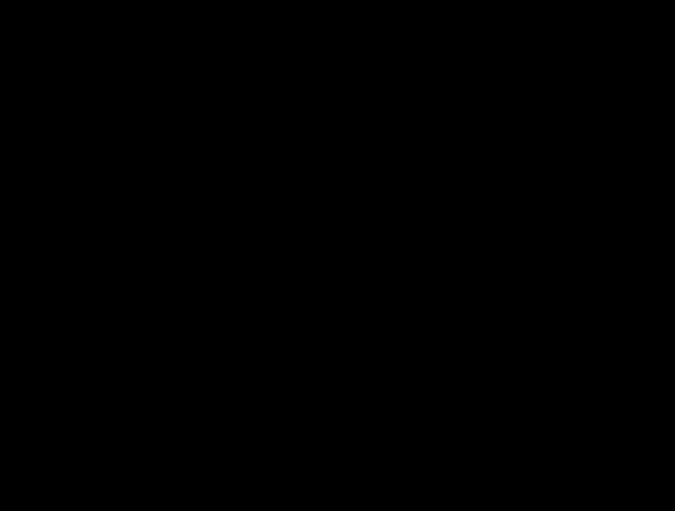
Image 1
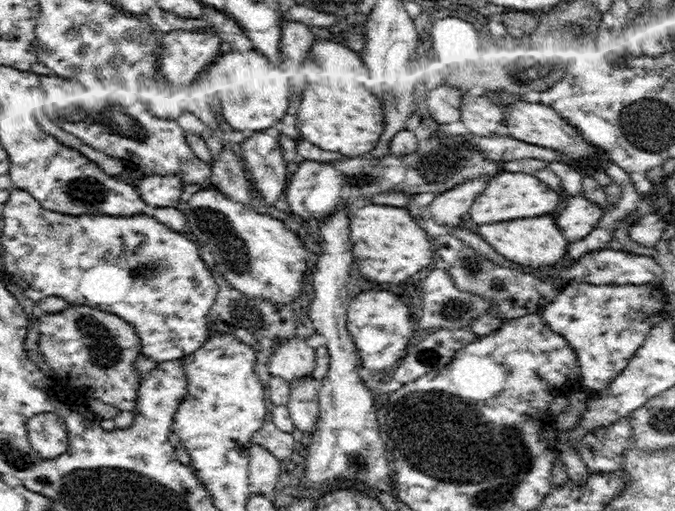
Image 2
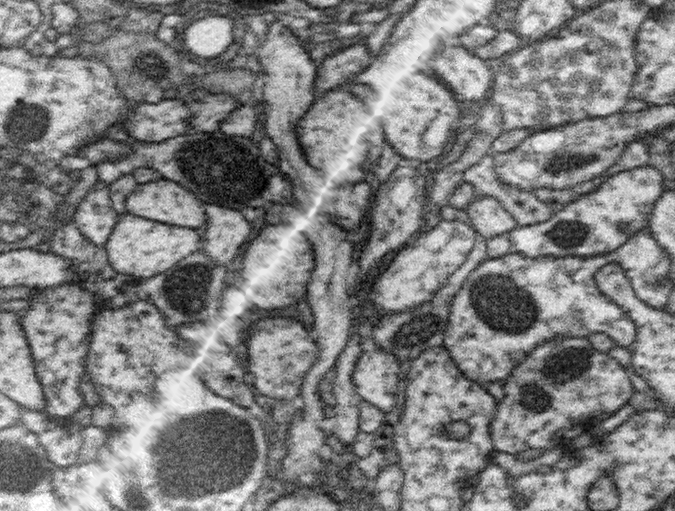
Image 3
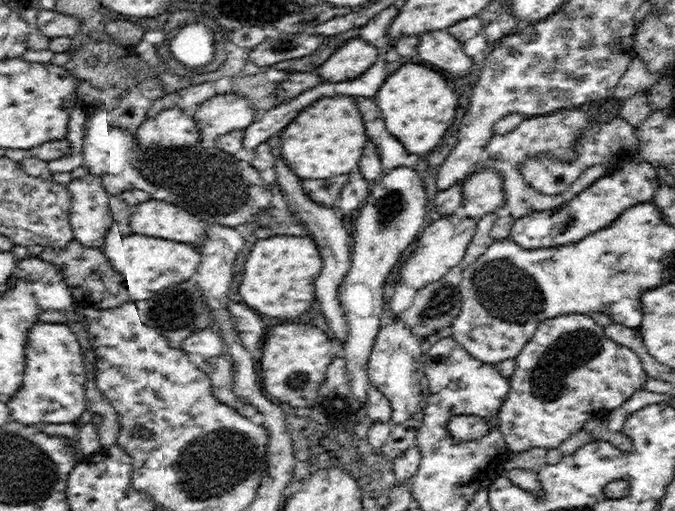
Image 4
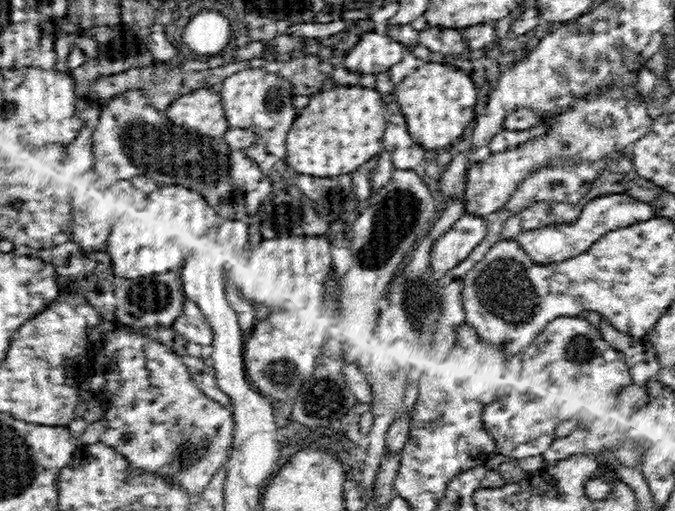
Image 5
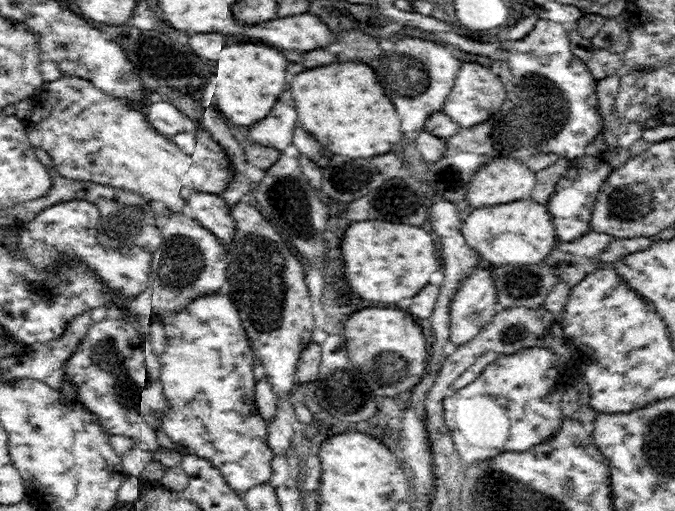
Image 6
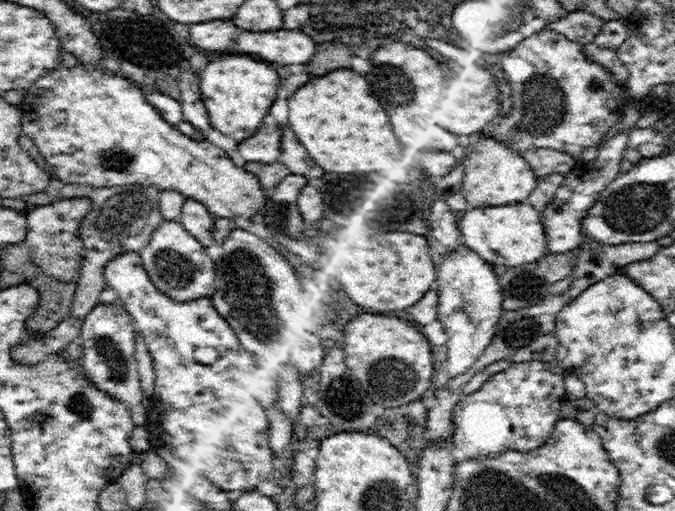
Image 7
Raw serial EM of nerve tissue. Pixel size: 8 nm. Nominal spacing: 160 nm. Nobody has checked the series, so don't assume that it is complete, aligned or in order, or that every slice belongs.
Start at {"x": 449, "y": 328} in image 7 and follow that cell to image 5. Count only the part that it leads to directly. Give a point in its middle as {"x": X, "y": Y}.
{"x": 191, "y": 325}

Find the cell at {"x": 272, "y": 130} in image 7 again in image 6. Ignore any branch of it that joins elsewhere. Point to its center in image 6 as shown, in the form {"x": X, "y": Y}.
{"x": 277, "y": 132}

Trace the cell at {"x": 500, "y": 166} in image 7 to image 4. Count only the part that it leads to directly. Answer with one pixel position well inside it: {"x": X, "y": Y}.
{"x": 156, "y": 219}

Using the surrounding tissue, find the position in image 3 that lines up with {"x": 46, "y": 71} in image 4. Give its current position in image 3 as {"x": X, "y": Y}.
{"x": 63, "y": 68}

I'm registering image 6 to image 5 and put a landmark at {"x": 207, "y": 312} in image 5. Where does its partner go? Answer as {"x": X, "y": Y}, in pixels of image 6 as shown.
{"x": 462, "y": 302}

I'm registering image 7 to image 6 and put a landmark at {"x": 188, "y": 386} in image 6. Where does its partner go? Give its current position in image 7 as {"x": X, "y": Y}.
{"x": 183, "y": 405}

